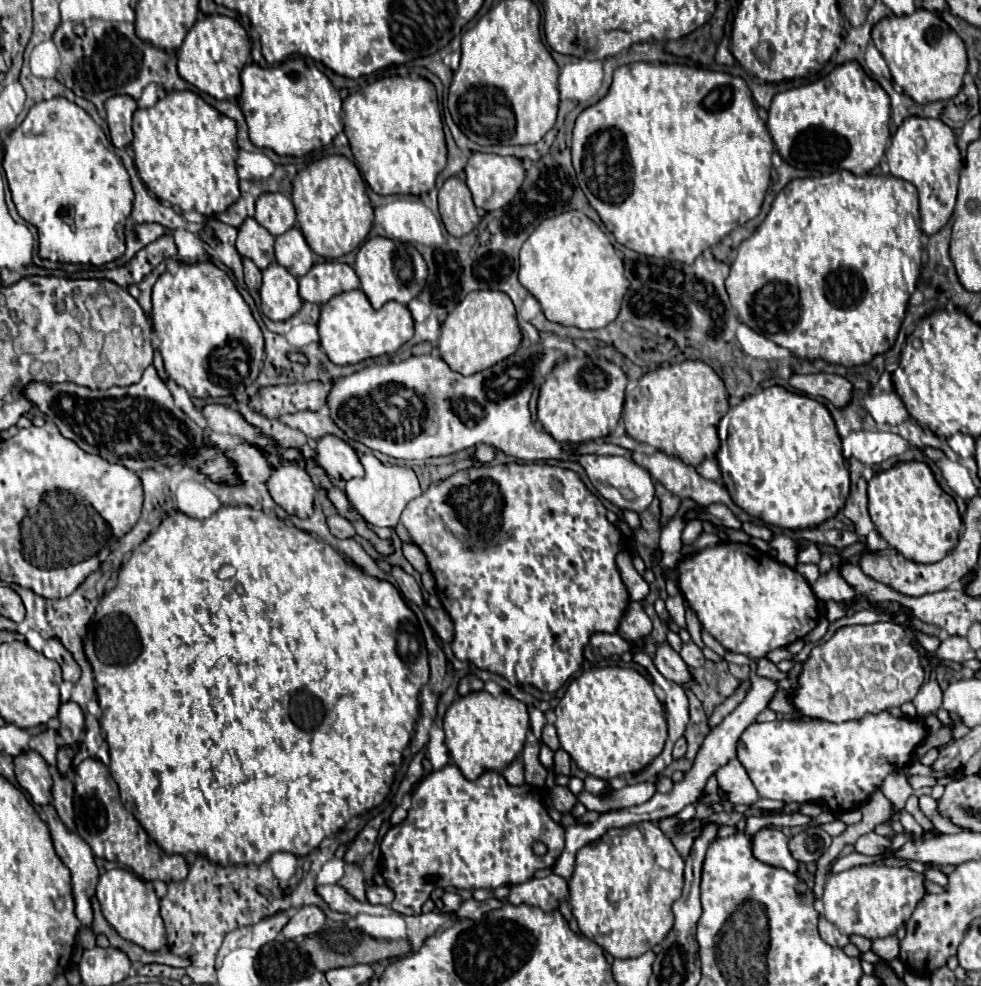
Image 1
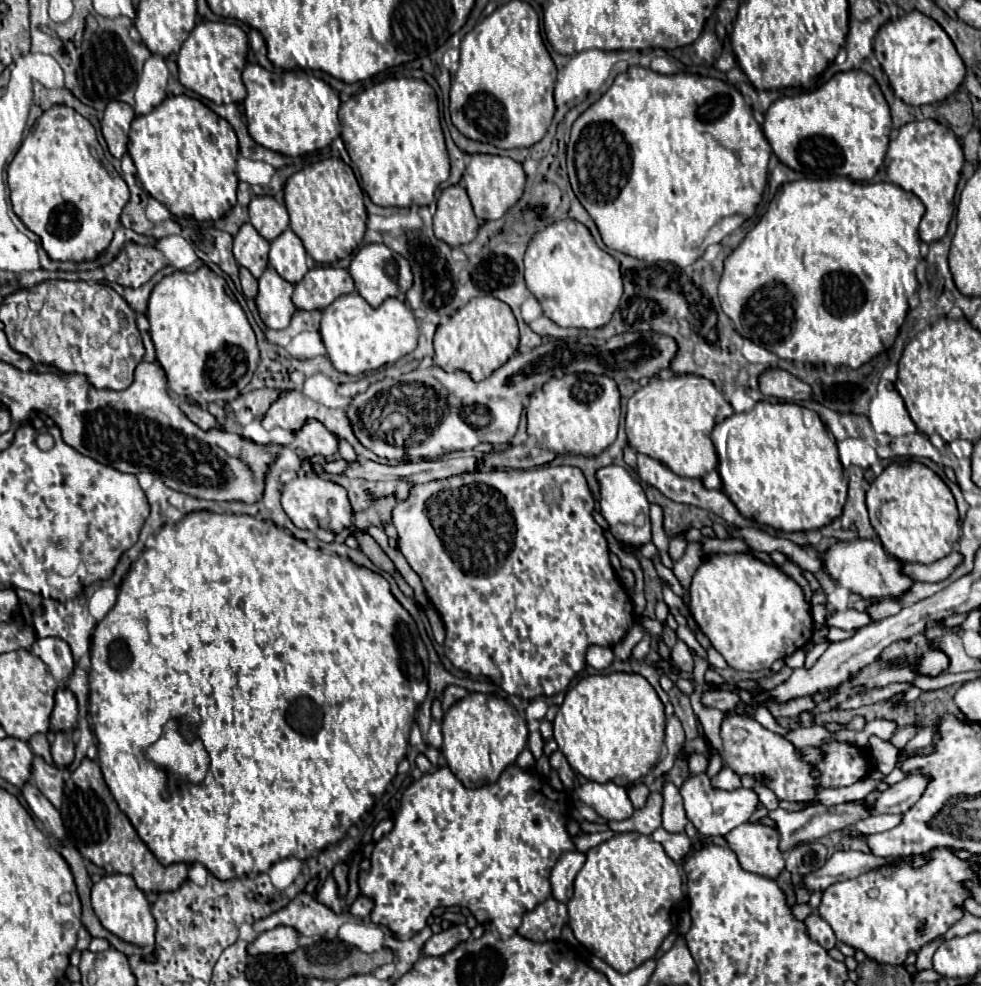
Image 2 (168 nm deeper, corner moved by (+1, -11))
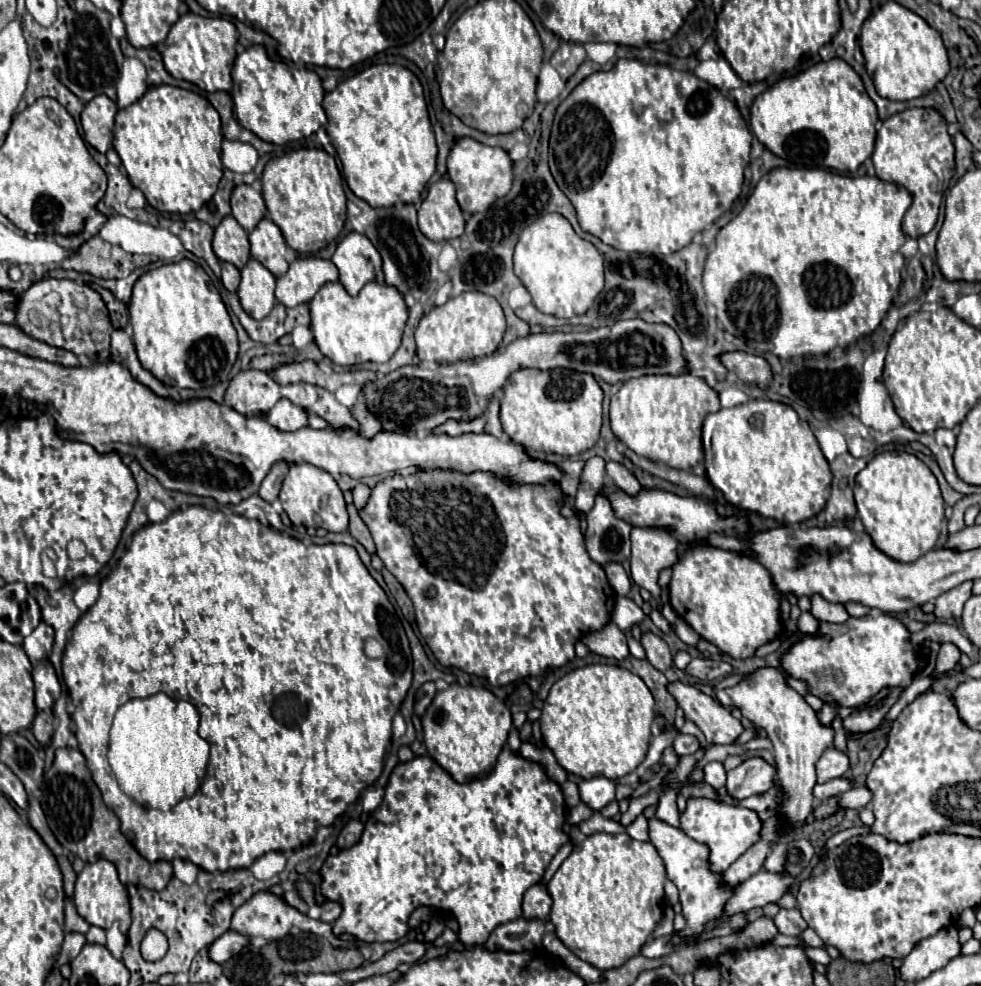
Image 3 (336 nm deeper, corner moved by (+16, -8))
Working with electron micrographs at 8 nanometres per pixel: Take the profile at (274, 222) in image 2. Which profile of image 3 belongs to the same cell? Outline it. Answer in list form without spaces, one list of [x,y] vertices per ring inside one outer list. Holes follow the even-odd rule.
[[[240,184],[234,188],[232,198],[232,216],[238,220],[238,224],[244,230],[252,230],[266,214],[266,204],[260,192],[256,192],[252,186],[248,184]]]

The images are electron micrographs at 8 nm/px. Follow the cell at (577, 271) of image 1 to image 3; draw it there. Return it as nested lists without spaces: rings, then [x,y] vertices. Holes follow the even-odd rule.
[[[544,214],[520,234],[514,250],[514,272],[528,288],[534,306],[552,316],[584,314],[604,288],[604,258],[596,246],[580,238],[562,214]]]

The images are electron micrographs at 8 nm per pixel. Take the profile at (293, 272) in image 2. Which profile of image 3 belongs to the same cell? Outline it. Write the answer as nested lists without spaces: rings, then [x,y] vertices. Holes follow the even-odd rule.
[[[262,218],[258,226],[248,234],[250,238],[250,256],[266,266],[274,276],[282,276],[288,270],[288,262],[284,258],[286,242],[282,232],[270,218]]]

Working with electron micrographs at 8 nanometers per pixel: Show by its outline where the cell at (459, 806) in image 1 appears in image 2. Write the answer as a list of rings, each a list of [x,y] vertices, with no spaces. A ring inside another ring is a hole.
[[[517,765],[507,767],[501,773],[499,781],[495,781],[491,785],[477,787],[477,789],[463,787],[461,781],[451,773],[449,767],[441,767],[435,773],[425,773],[421,779],[413,781],[409,789],[405,789],[403,799],[401,799],[401,811],[399,811],[399,815],[395,819],[393,829],[387,835],[383,835],[383,839],[373,849],[373,855],[371,855],[371,873],[361,873],[361,877],[359,877],[361,893],[367,895],[367,897],[371,897],[375,901],[375,909],[371,913],[371,921],[377,923],[377,925],[389,927],[399,939],[409,939],[409,937],[413,937],[415,933],[419,933],[427,925],[427,915],[435,907],[459,905],[459,907],[467,907],[477,917],[477,921],[489,919],[491,921],[491,929],[497,931],[501,937],[505,937],[505,939],[511,937],[517,931],[517,927],[521,925],[523,913],[531,911],[535,905],[539,905],[541,901],[545,901],[551,895],[551,883],[549,883],[551,869],[555,867],[555,863],[557,863],[557,859],[559,859],[559,855],[563,851],[573,849],[571,837],[567,833],[567,812],[569,805],[566,801],[569,801],[566,792],[553,791],[539,775],[533,775],[531,771],[523,771]]]

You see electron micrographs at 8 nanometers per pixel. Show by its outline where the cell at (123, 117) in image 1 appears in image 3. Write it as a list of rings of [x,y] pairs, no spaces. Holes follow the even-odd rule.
[[[106,94],[92,98],[92,102],[88,102],[82,110],[80,124],[84,130],[84,138],[102,154],[106,154],[106,150],[112,146],[112,128],[116,112],[116,102],[110,100]]]

